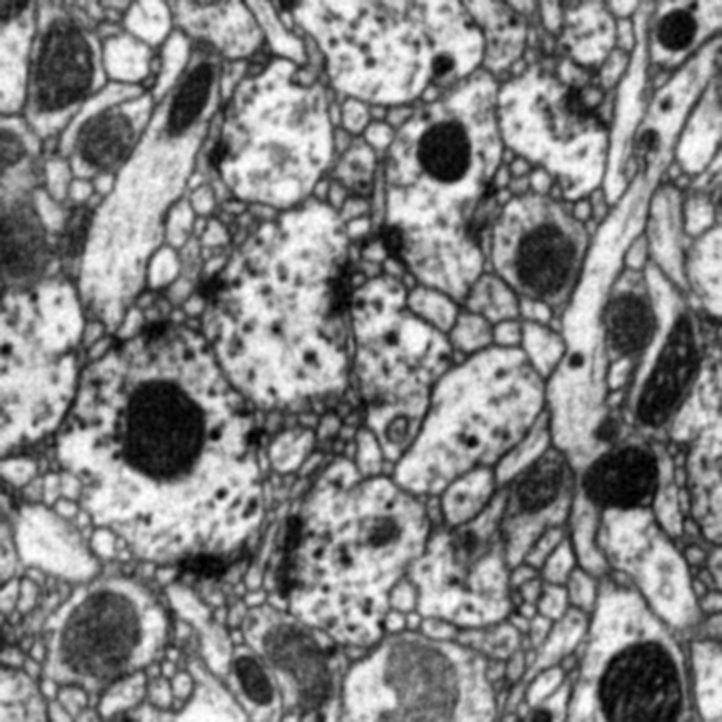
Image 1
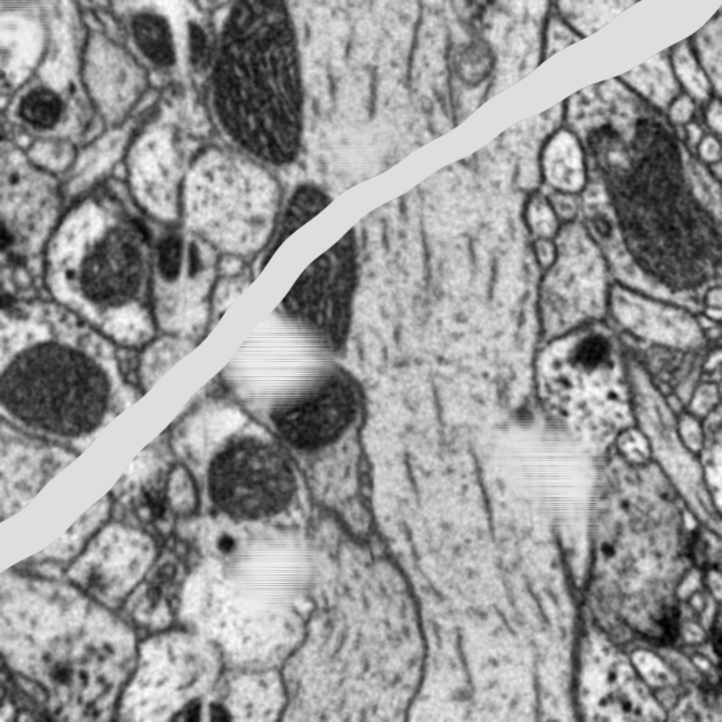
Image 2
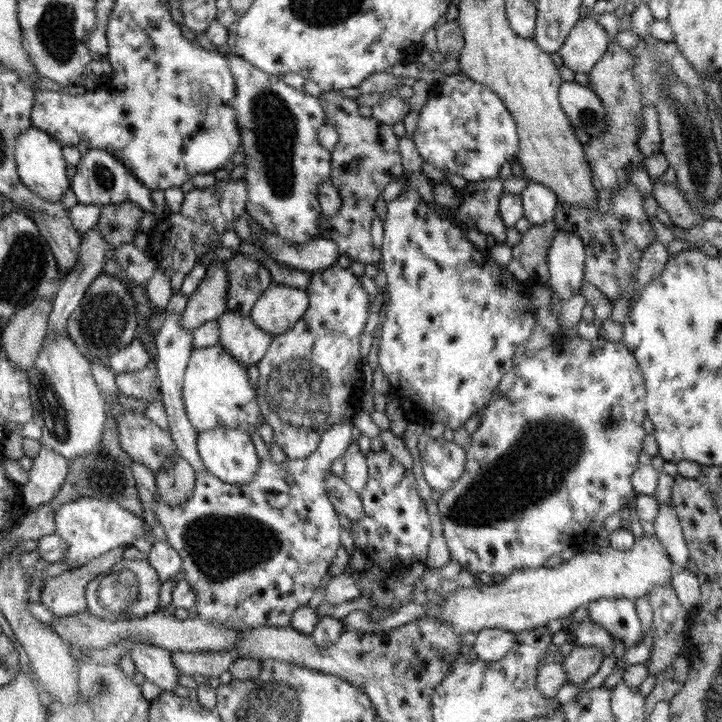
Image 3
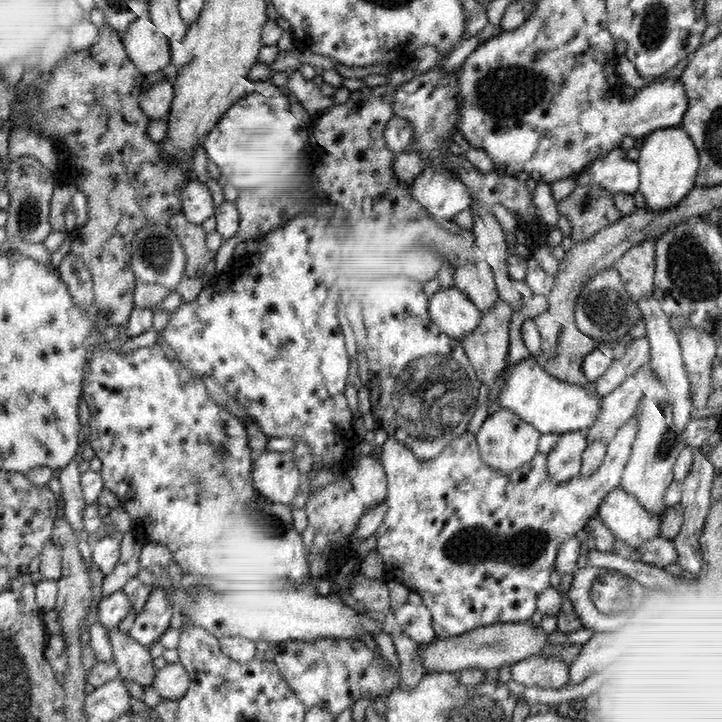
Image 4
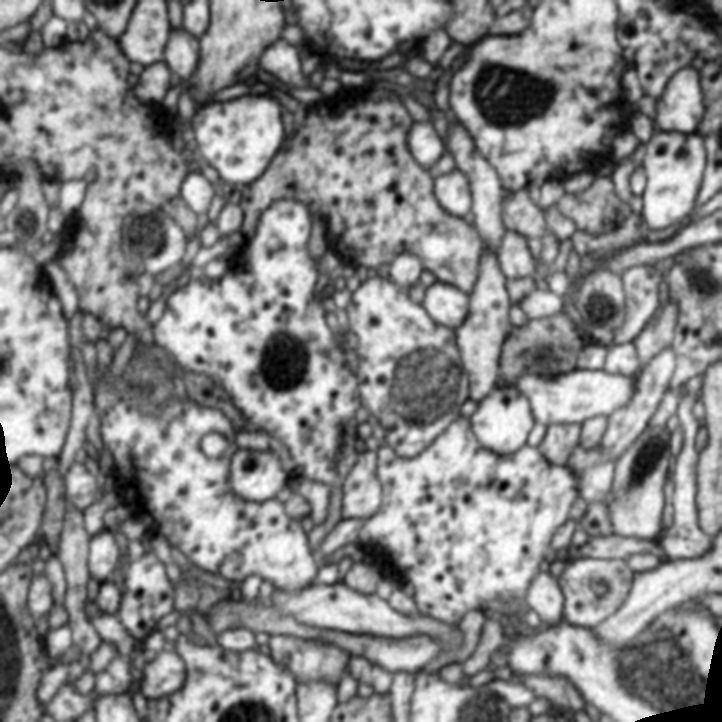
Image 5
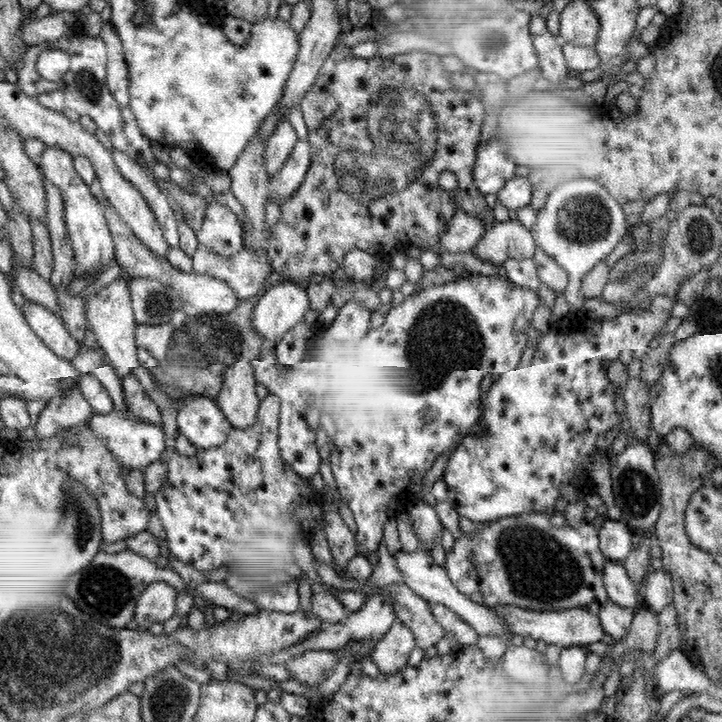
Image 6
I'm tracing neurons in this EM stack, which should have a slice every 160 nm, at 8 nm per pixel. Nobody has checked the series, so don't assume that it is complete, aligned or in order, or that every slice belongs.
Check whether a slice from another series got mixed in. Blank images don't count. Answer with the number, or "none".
2

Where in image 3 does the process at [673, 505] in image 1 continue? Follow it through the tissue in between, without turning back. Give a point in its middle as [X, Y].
[48, 470]

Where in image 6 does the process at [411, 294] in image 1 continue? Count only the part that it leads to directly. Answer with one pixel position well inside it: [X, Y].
[280, 310]

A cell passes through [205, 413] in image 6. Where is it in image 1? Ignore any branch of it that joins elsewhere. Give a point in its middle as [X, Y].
[468, 496]

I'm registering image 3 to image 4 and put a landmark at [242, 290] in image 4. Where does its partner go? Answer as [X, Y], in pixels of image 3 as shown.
[487, 284]

